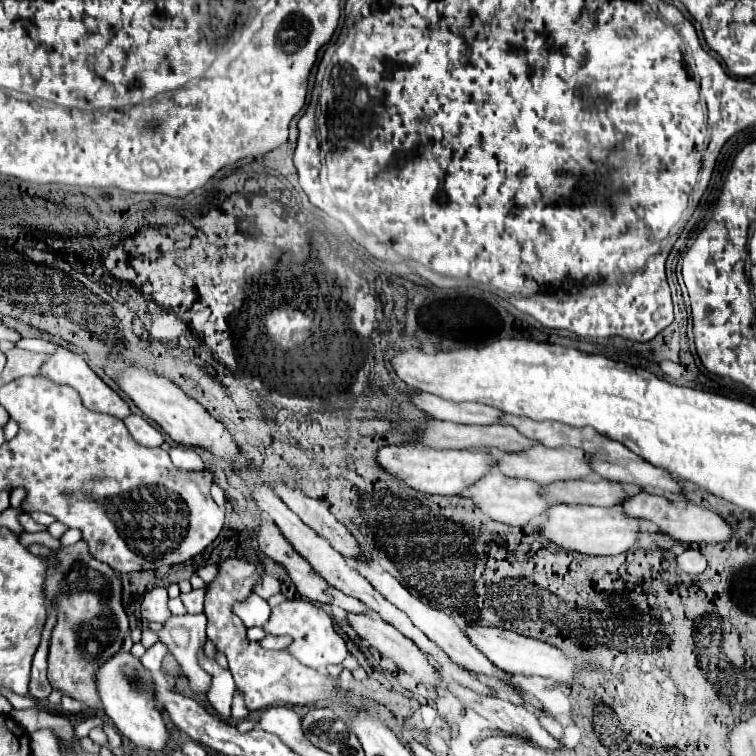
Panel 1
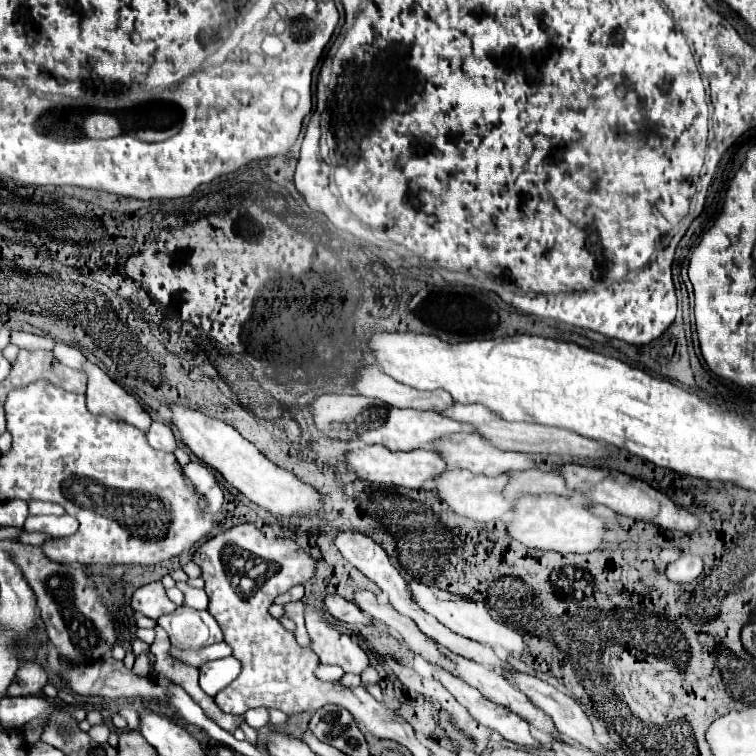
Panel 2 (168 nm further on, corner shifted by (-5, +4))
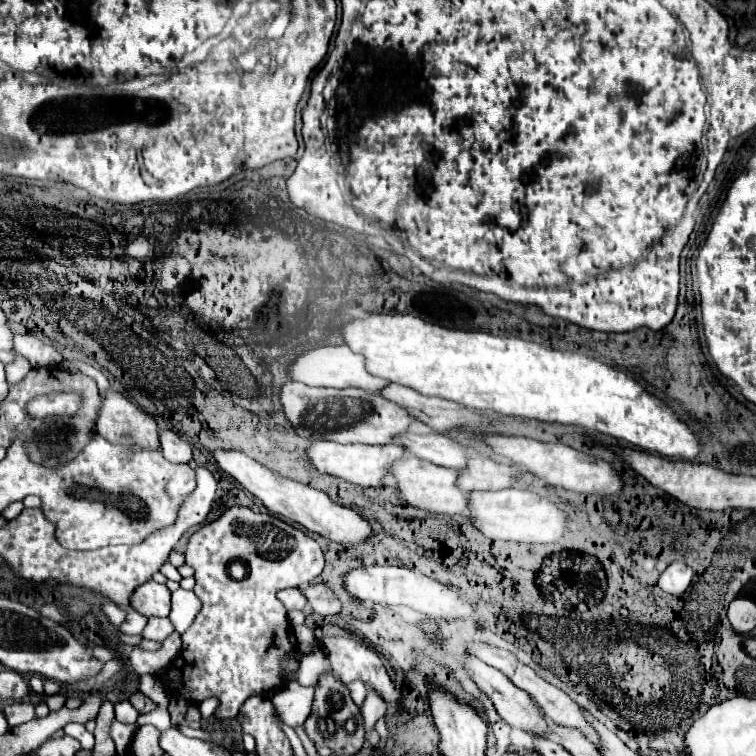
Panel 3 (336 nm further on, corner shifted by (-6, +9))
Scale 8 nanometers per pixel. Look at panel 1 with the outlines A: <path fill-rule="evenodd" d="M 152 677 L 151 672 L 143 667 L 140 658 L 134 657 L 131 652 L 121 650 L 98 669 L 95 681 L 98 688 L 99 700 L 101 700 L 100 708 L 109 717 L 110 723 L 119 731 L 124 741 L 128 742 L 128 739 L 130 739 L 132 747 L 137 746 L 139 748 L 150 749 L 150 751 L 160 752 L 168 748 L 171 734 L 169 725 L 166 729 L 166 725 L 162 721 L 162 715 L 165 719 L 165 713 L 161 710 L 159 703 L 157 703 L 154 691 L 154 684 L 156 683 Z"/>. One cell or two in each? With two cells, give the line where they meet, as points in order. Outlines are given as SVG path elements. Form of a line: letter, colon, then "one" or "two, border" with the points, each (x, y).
A: one

